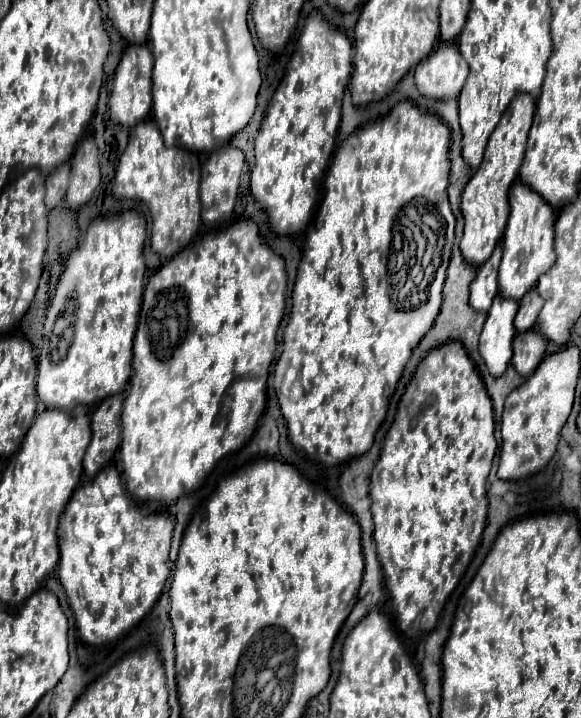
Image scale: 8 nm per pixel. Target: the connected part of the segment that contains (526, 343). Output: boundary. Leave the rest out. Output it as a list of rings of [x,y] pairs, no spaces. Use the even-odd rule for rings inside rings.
[[[534,331],[518,333],[514,337],[514,357],[512,365],[522,375],[528,377],[540,365],[546,351],[546,339]]]

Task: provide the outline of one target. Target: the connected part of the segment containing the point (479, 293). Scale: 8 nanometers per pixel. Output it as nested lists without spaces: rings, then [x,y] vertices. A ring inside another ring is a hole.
[[[498,245],[492,253],[492,257],[478,267],[476,271],[476,279],[470,285],[470,305],[476,311],[488,311],[496,293],[498,293],[498,265],[502,259],[502,245]]]

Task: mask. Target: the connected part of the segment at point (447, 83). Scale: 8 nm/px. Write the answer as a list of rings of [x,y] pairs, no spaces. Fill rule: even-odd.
[[[438,43],[436,49],[430,53],[430,57],[426,57],[424,61],[420,61],[416,65],[414,77],[416,77],[416,87],[424,97],[456,99],[466,83],[466,77],[468,77],[468,63],[454,43]]]

